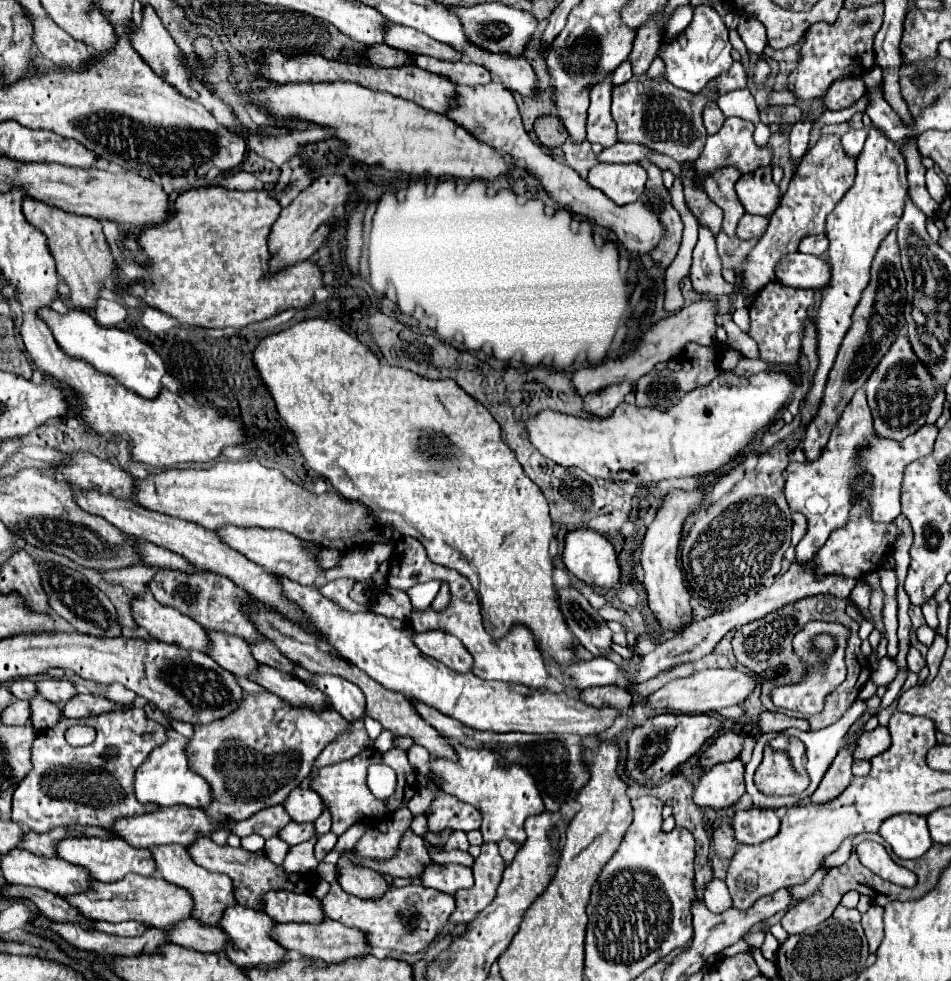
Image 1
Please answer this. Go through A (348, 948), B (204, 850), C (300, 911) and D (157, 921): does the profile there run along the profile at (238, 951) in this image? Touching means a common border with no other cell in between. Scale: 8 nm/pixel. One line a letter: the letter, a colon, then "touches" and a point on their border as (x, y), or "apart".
A: touches (276, 940)
B: touches (249, 907)
C: touches (270, 916)
D: apart

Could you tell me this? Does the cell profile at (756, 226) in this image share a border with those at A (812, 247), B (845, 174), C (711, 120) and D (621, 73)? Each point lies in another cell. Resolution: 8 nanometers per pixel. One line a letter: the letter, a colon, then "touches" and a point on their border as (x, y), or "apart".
A: apart
B: touches (766, 228)
C: apart
D: apart

